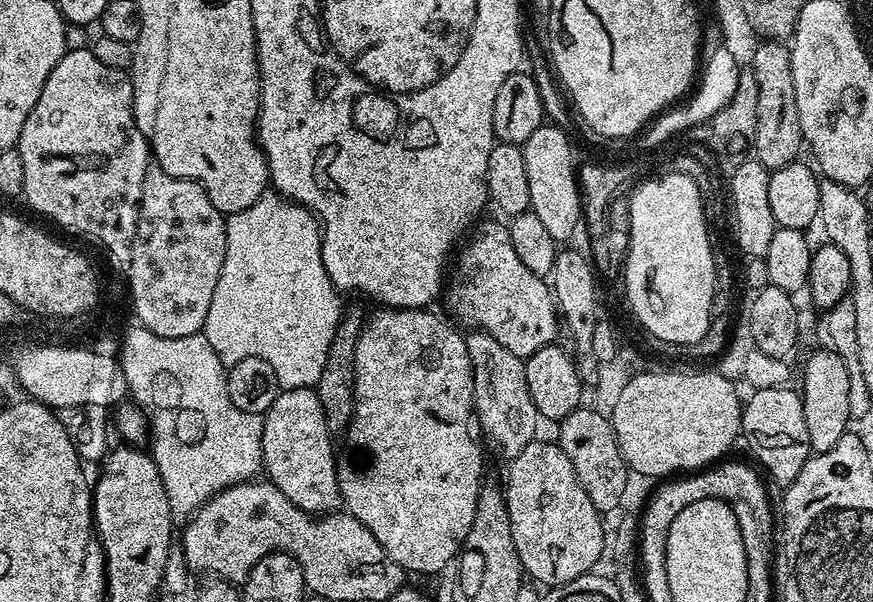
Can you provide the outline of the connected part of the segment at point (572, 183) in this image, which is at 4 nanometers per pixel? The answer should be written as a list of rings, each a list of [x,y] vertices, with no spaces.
[[[551,122],[540,125],[522,145],[524,177],[528,187],[528,206],[551,240],[563,242],[575,234],[580,222],[581,187],[577,181],[578,164],[572,161],[572,144],[568,136]]]

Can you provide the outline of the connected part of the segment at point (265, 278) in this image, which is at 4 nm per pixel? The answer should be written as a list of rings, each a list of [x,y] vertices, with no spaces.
[[[275,190],[265,191],[254,206],[227,217],[222,270],[202,329],[202,335],[220,356],[221,364],[231,366],[242,358],[253,356],[262,358],[274,370],[281,389],[312,388],[320,383],[326,354],[342,315],[341,297],[326,274],[321,243],[322,228],[317,217],[303,204],[297,204]]]

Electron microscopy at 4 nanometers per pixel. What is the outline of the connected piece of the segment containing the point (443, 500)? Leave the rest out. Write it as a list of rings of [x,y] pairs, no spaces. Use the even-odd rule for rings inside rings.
[[[390,308],[380,310],[376,317],[369,319],[360,331],[354,354],[352,378],[352,414],[347,423],[348,449],[344,457],[339,457],[336,465],[336,491],[339,499],[344,499],[348,512],[357,520],[359,527],[369,532],[384,551],[387,559],[394,561],[405,573],[412,572],[440,572],[444,567],[451,565],[457,559],[466,534],[470,530],[470,522],[474,518],[474,499],[478,491],[476,480],[476,466],[480,460],[476,444],[468,433],[468,419],[474,416],[474,401],[472,398],[472,362],[467,355],[459,356],[456,352],[447,352],[440,345],[436,337],[436,328],[428,317],[427,311],[418,308]]]

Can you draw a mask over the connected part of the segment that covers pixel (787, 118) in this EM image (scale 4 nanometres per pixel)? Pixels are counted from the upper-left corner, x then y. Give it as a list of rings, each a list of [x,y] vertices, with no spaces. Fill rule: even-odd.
[[[762,42],[756,47],[756,56],[750,68],[751,71],[756,71],[756,88],[754,87],[755,159],[769,170],[785,168],[799,157],[796,155],[800,152],[800,144],[802,148],[802,133],[789,49],[780,42]]]

